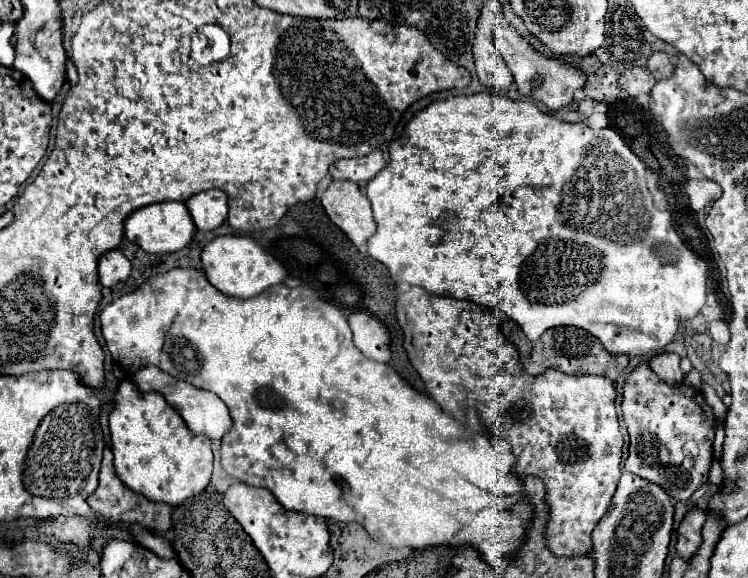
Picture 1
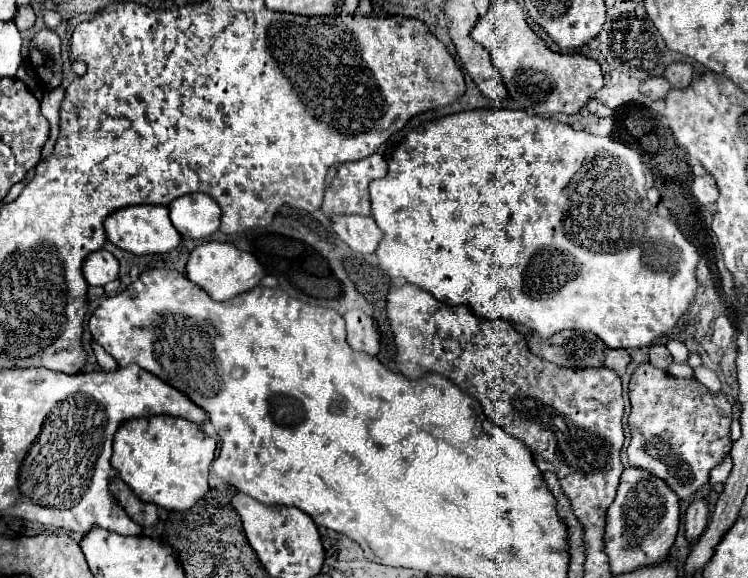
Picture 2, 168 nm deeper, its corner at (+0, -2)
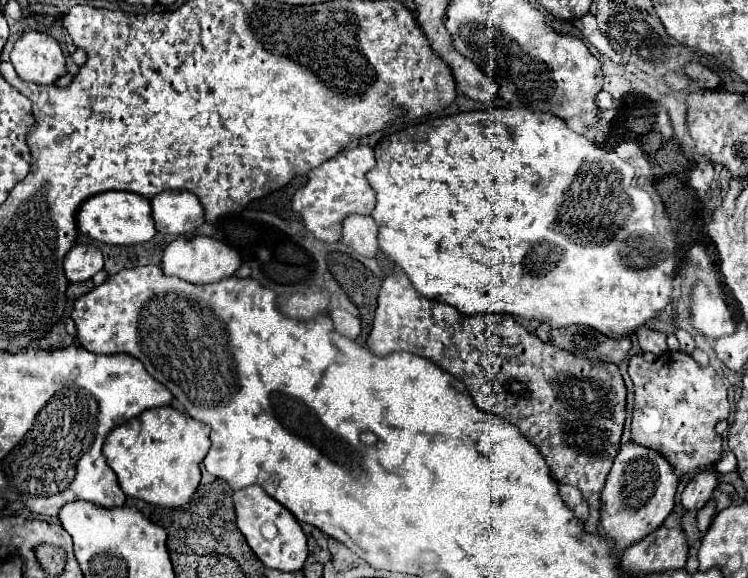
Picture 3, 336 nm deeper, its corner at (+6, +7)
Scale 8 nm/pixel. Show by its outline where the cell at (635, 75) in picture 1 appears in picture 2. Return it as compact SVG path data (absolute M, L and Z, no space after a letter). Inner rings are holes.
M660 76L646 78L646 80L642 80L642 84L640 84L640 92L646 94L646 96L650 96L652 100L662 100L662 98L666 98L668 90L670 90L670 84L664 82L664 78L660 78Z

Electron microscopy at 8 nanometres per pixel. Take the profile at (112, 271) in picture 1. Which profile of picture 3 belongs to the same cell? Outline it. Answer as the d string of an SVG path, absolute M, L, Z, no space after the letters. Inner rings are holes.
M74 245L64 257L64 275L70 283L92 279L104 267L104 257L94 245Z

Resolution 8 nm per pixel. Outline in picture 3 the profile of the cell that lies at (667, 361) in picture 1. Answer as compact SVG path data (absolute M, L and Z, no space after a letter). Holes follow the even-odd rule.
M638 327L636 329L636 337L638 337L638 343L640 343L642 351L652 351L656 357L660 357L662 353L668 351L668 347L666 347L666 333L652 331L648 327Z

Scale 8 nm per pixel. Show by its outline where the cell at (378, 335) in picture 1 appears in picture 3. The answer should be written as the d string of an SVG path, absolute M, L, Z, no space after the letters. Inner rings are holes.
M334 309L330 313L330 317L332 317L332 323L334 323L334 327L336 327L338 333L342 333L342 335L346 335L350 339L358 337L358 333L360 333L360 321L354 315L346 313L344 309Z

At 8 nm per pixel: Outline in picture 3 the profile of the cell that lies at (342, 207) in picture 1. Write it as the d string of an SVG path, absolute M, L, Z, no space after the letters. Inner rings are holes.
M350 215L342 225L342 241L362 257L376 257L378 253L378 225L372 217Z

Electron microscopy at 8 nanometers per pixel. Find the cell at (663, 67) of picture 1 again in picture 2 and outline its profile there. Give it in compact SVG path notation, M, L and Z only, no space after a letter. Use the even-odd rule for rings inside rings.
M674 62L664 70L664 78L670 82L670 86L680 88L680 90L692 82L692 74L694 70L686 62Z

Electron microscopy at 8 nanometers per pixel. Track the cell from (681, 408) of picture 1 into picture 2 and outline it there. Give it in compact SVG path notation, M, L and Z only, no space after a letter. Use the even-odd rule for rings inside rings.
M640 364L630 378L630 416L632 432L626 450L630 466L648 470L662 478L680 500L692 498L706 482L710 470L730 452L732 408L724 394L710 394L700 382L680 380L654 366Z

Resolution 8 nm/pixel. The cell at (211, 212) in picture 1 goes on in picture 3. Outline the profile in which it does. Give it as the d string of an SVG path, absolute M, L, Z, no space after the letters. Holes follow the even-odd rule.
M162 191L152 197L152 219L156 231L184 235L204 223L204 213L198 197L186 191Z

